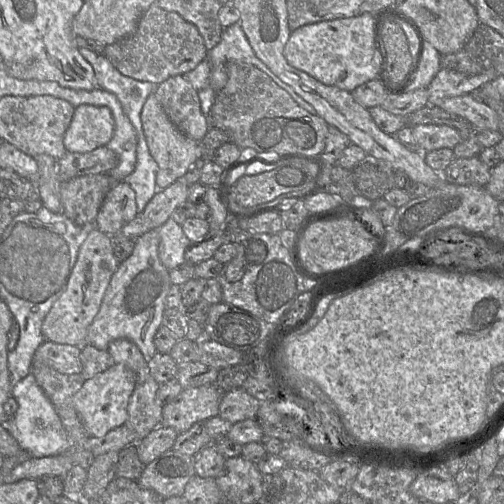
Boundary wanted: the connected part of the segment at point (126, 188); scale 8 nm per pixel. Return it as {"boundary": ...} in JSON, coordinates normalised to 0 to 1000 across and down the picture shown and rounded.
{"boundary":[[[234,359],[210,387],[188,450],[216,468],[228,468],[250,442],[266,437],[272,425],[268,379],[252,361]]]}

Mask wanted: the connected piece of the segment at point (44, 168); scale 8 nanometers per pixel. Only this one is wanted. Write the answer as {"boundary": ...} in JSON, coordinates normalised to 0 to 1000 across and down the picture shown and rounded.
{"boundary":[[[93,306],[67,312],[75,325],[75,393],[105,423],[125,423],[119,397],[119,349],[115,317]]]}

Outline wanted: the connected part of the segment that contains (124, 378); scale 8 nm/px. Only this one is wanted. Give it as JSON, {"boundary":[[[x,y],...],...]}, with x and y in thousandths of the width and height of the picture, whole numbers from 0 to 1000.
{"boundary":[[[226,720],[206,738],[165,756],[145,788],[147,808],[179,867],[202,867],[250,841],[254,806],[268,774],[274,744],[242,722]]]}

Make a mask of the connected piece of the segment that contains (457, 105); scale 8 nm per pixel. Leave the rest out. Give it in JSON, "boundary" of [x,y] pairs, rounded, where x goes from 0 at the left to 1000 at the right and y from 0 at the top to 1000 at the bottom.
{"boundary":[[[938,187],[883,194],[867,202],[865,210],[923,234],[944,258],[990,260],[986,224]]]}

